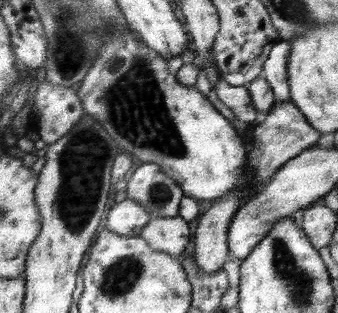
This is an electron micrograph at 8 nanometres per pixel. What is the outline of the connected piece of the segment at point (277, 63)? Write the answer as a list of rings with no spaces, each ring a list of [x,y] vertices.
[[[281,40],[276,44],[263,65],[263,72],[259,75],[260,78],[264,78],[267,81],[278,102],[290,100],[287,72],[290,50],[291,43],[286,40]]]

